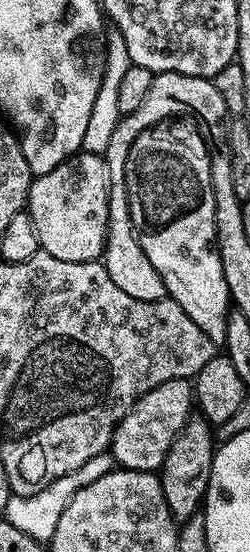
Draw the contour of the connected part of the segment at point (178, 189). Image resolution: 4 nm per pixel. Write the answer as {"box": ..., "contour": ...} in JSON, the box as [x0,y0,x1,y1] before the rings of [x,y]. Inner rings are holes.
{"box":[126,122,233,346],"contour":[[[165,122],[154,128],[145,128],[144,132],[130,146],[130,154],[126,158],[126,194],[130,202],[130,218],[136,227],[136,237],[146,258],[150,258],[150,266],[154,266],[154,270],[158,270],[164,283],[167,299],[178,302],[178,306],[182,306],[182,310],[186,310],[186,314],[190,314],[190,319],[201,328],[202,334],[206,334],[206,338],[210,338],[210,342],[214,342],[217,346],[223,345],[226,338],[227,320],[233,302],[228,289],[228,279],[222,266],[222,258],[216,245],[216,187],[212,185],[212,158],[203,135],[188,122]]]}

